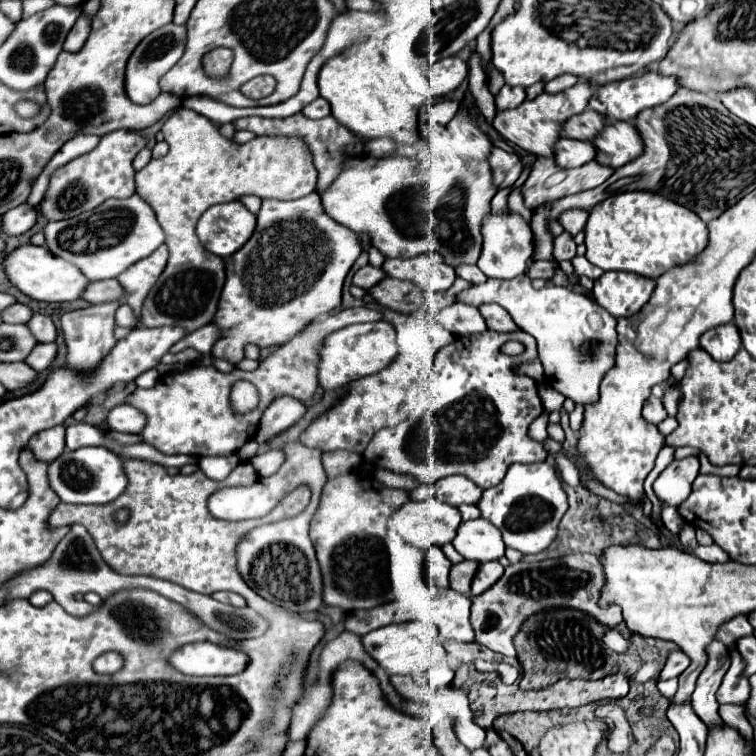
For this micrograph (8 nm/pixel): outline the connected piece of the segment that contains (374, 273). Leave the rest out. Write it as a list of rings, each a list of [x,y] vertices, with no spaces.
[[[366,265],[366,267],[362,267],[362,269],[358,269],[358,271],[354,273],[352,283],[368,291],[372,285],[376,285],[378,281],[382,281],[384,277],[386,277],[384,269],[376,269],[376,267],[372,267],[372,265]]]

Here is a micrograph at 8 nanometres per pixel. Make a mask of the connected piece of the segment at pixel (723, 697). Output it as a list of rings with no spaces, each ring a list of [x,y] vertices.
[[[732,647],[732,665],[726,671],[722,685],[716,693],[718,703],[732,703],[732,705],[746,705],[750,699],[750,684],[748,677],[740,677],[740,671],[744,669],[744,663],[740,661],[738,651]]]

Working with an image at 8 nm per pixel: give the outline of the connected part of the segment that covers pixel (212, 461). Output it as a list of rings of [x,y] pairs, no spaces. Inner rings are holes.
[[[234,453],[234,455],[216,455],[216,457],[202,457],[198,461],[198,467],[210,477],[210,479],[216,479],[216,481],[222,481],[236,465],[240,463],[240,455]]]

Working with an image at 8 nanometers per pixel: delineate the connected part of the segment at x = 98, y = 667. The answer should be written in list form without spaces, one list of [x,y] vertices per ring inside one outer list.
[[[106,651],[106,653],[102,653],[100,657],[94,659],[94,671],[96,673],[112,675],[122,667],[124,667],[124,657],[118,651]]]

